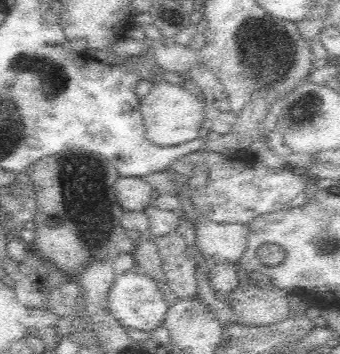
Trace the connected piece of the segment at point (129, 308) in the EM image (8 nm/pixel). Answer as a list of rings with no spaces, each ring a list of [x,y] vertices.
[[[131,268],[118,274],[108,290],[108,309],[111,317],[125,329],[135,329],[150,333],[164,324],[166,313],[173,302],[167,301],[155,277],[151,278]]]

